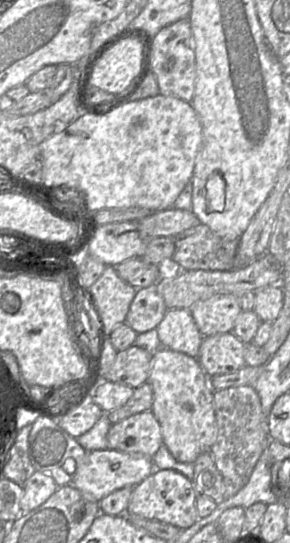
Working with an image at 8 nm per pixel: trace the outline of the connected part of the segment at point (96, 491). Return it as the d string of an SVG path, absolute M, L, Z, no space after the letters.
M105 449L87 452L80 461L72 483L75 488L100 501L110 493L125 488L135 487L155 471L152 458L144 455L128 454L117 450Z

